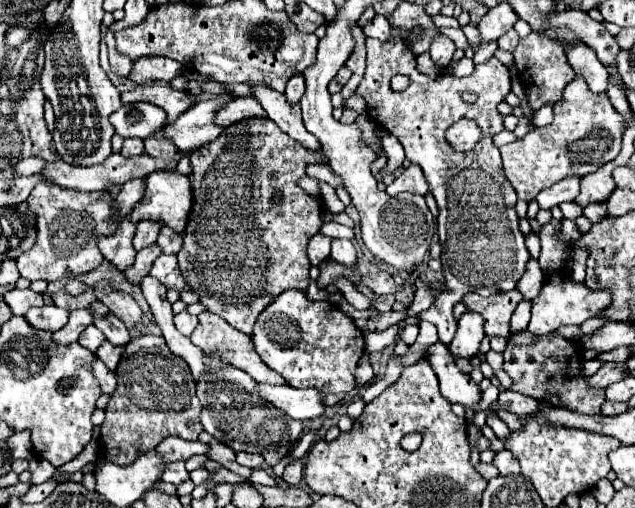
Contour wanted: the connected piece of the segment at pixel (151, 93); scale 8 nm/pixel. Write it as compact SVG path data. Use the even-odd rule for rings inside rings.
M144 85L128 93L122 93L122 103L138 103L138 101L162 107L168 115L168 123L174 123L182 113L190 109L190 105L194 105L194 99L188 91L176 91L168 85Z

